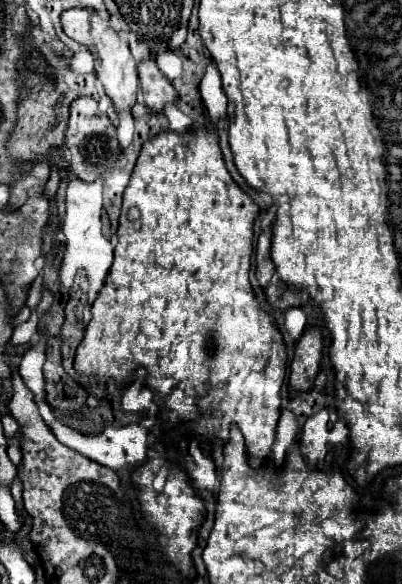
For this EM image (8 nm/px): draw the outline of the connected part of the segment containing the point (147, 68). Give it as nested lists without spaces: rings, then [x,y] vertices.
[[[144,61],[138,65],[138,73],[140,73],[140,87],[142,87],[142,97],[144,97],[144,105],[152,111],[152,113],[160,113],[164,111],[164,107],[168,103],[174,103],[178,99],[176,89],[172,87],[172,83],[160,73],[160,69],[156,67],[156,63]]]

